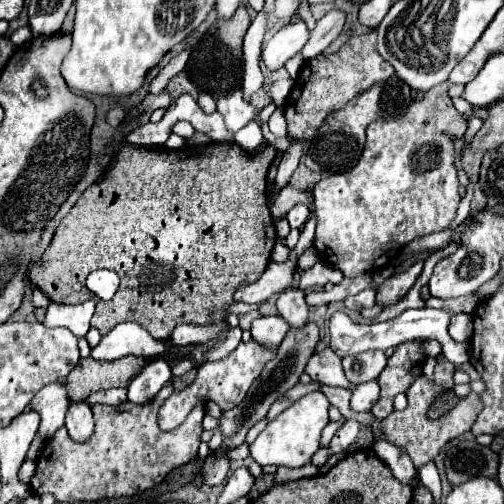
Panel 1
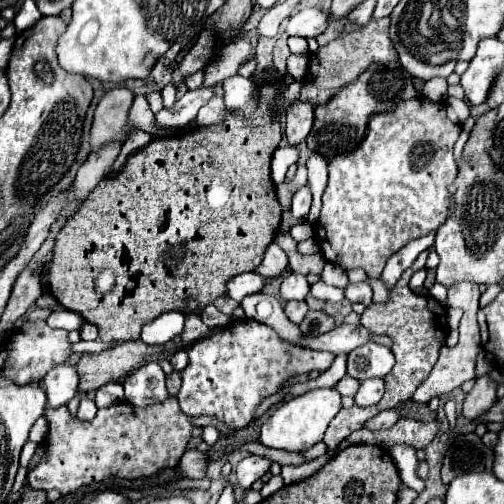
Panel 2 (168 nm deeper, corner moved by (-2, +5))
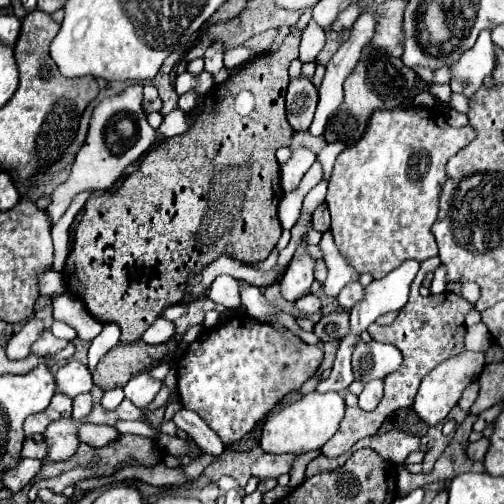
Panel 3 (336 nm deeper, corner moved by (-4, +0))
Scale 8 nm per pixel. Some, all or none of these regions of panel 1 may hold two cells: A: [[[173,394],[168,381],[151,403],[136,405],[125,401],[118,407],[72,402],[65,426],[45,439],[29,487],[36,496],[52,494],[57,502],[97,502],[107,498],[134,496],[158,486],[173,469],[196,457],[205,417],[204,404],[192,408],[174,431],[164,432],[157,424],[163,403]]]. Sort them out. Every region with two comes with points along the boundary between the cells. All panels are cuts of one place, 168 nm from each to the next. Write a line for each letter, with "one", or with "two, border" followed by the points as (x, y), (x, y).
A: two, border (91, 406), (94, 426), (86, 440), (74, 440), (67, 432), (65, 426)

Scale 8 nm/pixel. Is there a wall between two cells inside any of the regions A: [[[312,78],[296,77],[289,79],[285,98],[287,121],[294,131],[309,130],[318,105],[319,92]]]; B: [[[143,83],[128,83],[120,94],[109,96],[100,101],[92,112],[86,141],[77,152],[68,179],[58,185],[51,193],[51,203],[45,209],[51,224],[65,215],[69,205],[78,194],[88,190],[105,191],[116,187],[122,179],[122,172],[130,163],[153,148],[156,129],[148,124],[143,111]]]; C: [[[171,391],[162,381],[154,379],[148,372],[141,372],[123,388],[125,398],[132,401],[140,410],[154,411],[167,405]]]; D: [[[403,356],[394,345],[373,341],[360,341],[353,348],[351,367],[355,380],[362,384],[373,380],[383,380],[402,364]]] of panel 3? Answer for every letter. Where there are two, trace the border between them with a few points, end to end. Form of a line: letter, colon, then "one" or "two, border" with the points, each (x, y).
A: one
B: one
C: two, border (163, 384), (147, 406), (147, 409)
D: one

